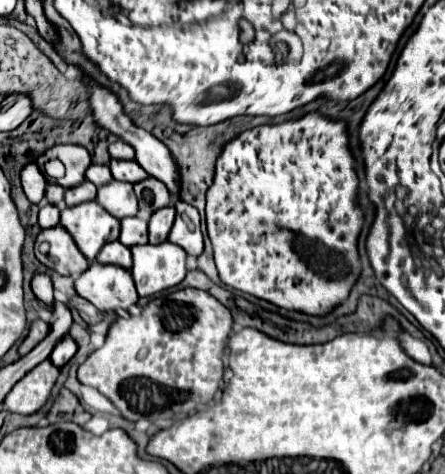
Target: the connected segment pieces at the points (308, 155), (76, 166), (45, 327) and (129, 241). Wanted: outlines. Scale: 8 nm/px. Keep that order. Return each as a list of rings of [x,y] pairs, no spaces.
[[[308,113],[302,119],[296,121],[284,121],[278,125],[260,125],[254,129],[248,129],[240,133],[236,139],[232,139],[222,155],[216,161],[216,175],[214,183],[210,185],[206,193],[206,223],[208,223],[208,237],[214,247],[214,261],[220,273],[220,279],[232,287],[240,289],[244,293],[256,295],[260,299],[266,299],[278,307],[286,309],[298,309],[310,315],[324,315],[328,313],[334,305],[344,301],[356,283],[360,275],[360,259],[358,259],[358,233],[362,229],[362,209],[358,207],[358,175],[354,171],[354,157],[348,149],[348,135],[346,135],[346,125],[342,121],[330,121],[320,117],[318,113]]]
[[[58,145],[52,147],[50,151],[42,153],[36,163],[40,169],[44,169],[44,163],[50,159],[60,159],[66,167],[66,175],[62,179],[56,179],[56,183],[60,183],[62,187],[74,187],[74,183],[82,183],[84,181],[84,173],[86,169],[92,165],[90,153],[86,151],[86,147],[80,145]]]
[[[34,321],[32,323],[32,327],[30,327],[30,333],[28,333],[28,337],[22,341],[22,345],[18,347],[18,353],[24,357],[30,349],[34,349],[46,335],[48,335],[48,331],[50,331],[50,325],[46,323],[46,321]]]
[[[138,217],[122,219],[120,243],[124,243],[126,247],[148,243],[148,223],[144,219],[138,219]]]

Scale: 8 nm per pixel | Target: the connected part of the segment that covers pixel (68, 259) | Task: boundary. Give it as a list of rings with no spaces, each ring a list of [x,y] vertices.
[[[62,225],[40,231],[36,239],[36,257],[60,275],[76,275],[88,269],[88,259],[78,251],[78,245]]]

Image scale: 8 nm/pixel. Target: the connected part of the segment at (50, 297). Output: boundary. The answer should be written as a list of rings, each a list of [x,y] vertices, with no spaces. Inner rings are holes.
[[[34,275],[32,279],[32,291],[34,295],[48,307],[52,307],[52,301],[54,301],[54,285],[50,281],[48,275]]]

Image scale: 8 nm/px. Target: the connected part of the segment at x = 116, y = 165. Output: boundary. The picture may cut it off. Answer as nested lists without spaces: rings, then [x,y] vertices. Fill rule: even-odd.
[[[112,159],[110,161],[112,177],[118,181],[128,181],[128,183],[138,183],[146,179],[146,171],[136,163],[136,161],[122,161],[122,159]]]

